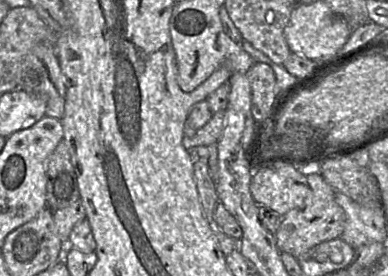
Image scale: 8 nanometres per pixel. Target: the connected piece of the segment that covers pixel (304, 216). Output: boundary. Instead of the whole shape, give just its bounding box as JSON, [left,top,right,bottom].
[275,173,346,259]

